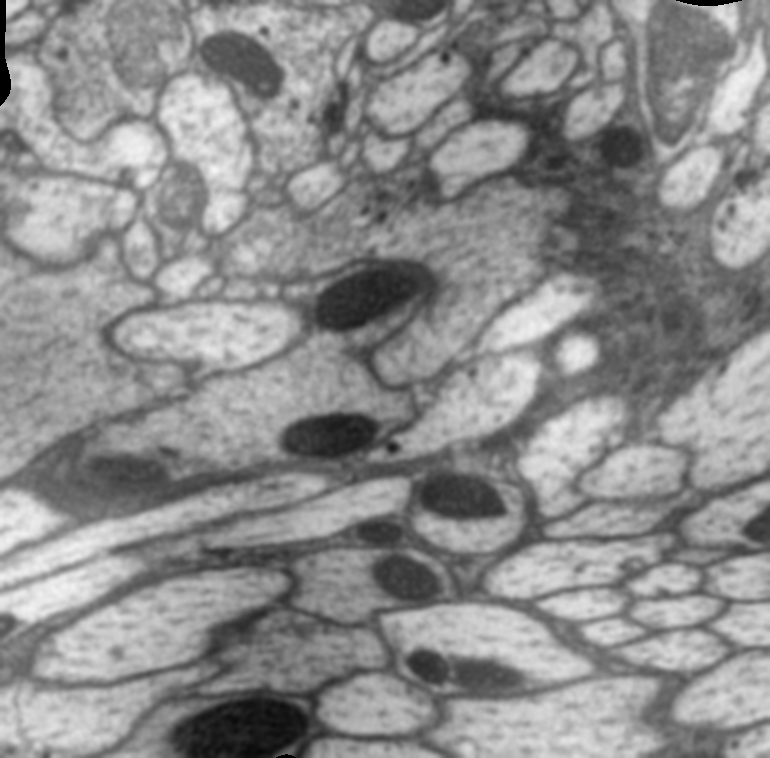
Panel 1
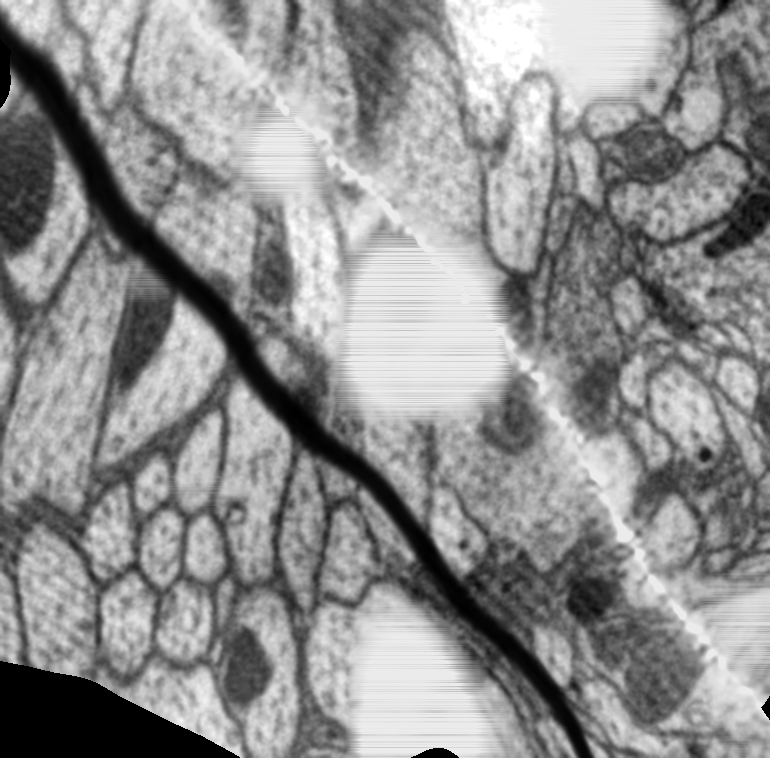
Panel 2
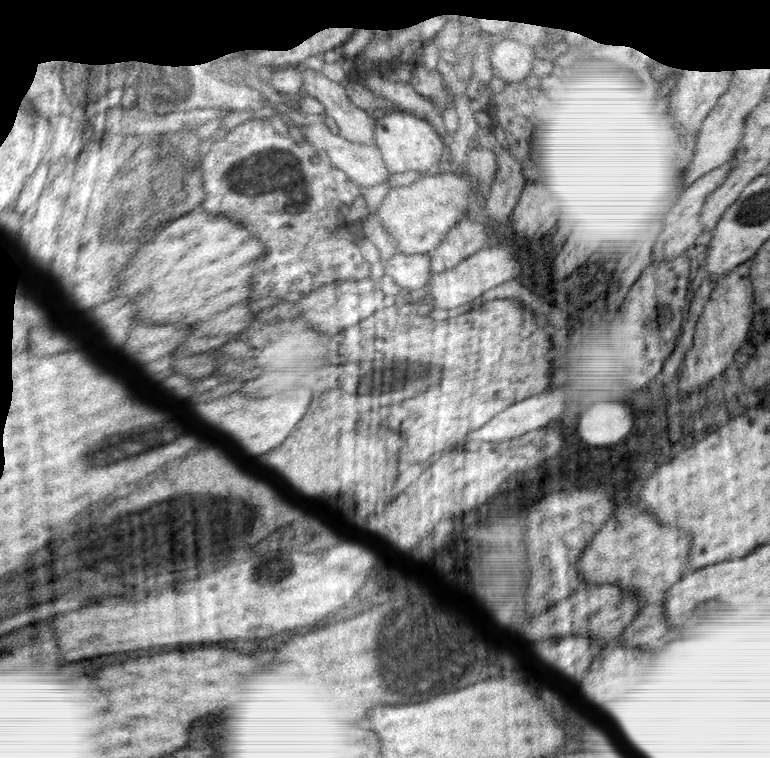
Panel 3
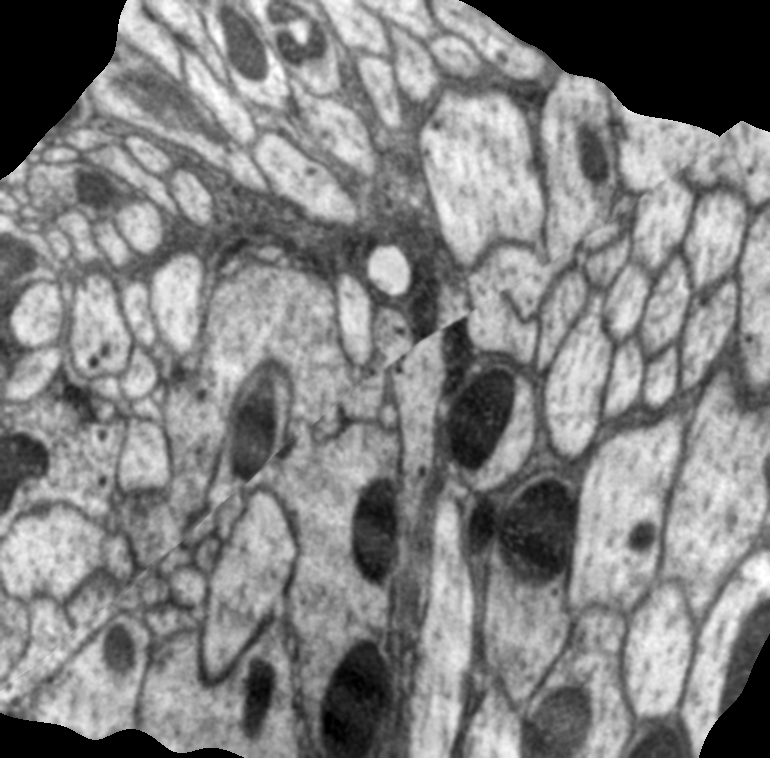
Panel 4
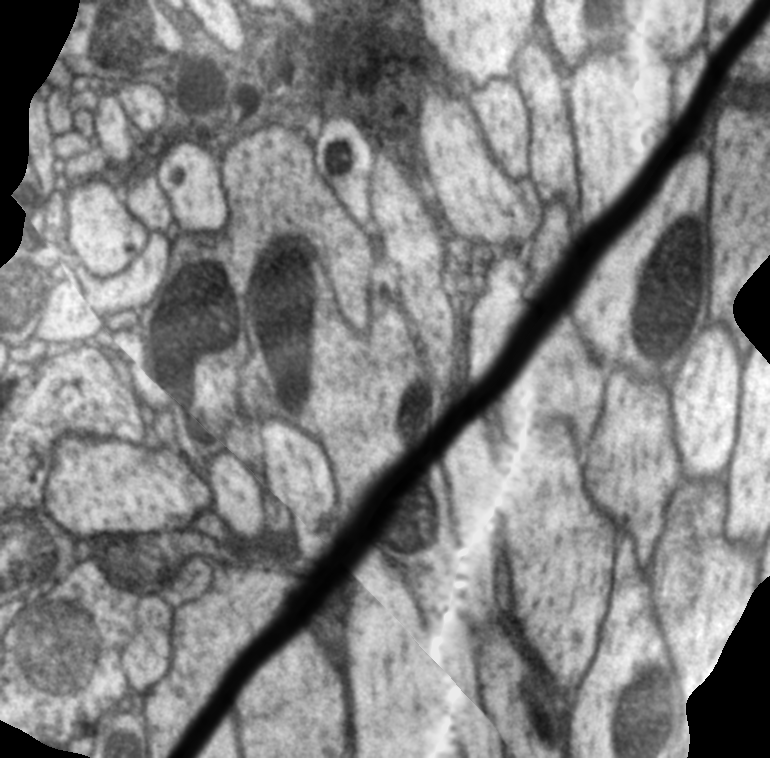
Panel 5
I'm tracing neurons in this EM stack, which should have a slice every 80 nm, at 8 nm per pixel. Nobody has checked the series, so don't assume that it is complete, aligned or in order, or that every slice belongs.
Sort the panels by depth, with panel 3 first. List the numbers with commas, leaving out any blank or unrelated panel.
3, 4, 1, 2, 5

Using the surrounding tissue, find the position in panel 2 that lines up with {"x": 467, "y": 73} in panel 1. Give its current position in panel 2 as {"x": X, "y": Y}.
{"x": 695, "y": 452}

